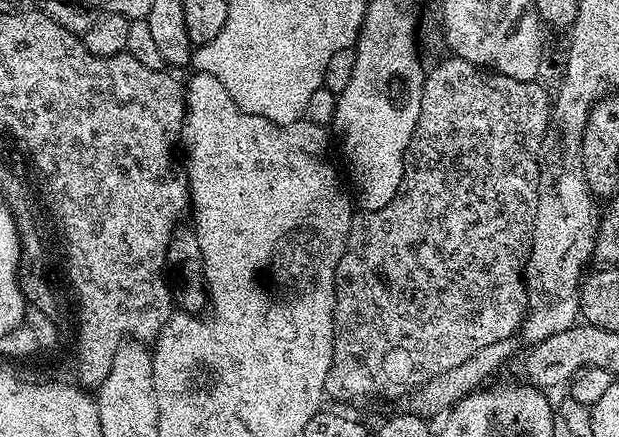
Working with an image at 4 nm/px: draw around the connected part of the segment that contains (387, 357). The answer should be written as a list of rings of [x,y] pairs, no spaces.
[[[450,56],[449,61],[443,61],[434,69],[430,68],[425,74],[425,86],[423,87],[423,99],[421,100],[421,110],[419,111],[419,119],[415,131],[411,135],[411,143],[405,152],[405,166],[403,167],[403,179],[399,183],[399,191],[395,195],[395,199],[391,199],[391,203],[387,203],[387,207],[383,207],[379,211],[371,211],[370,213],[362,212],[360,215],[354,216],[353,225],[349,229],[349,238],[345,244],[343,255],[337,264],[337,274],[335,275],[335,311],[333,312],[333,362],[331,363],[331,371],[327,371],[327,379],[325,380],[325,396],[337,401],[361,401],[364,397],[377,397],[382,393],[385,397],[401,397],[412,394],[414,390],[419,389],[421,385],[425,385],[433,376],[439,375],[441,372],[447,372],[453,367],[466,362],[467,359],[474,355],[475,352],[482,350],[483,347],[490,346],[501,339],[507,339],[514,336],[520,330],[522,321],[525,320],[525,300],[527,299],[527,291],[525,290],[525,264],[529,258],[529,252],[533,246],[533,228],[535,227],[535,211],[539,207],[539,162],[537,152],[539,151],[539,143],[543,139],[543,135],[547,131],[547,123],[549,122],[549,107],[551,104],[551,93],[541,86],[537,81],[520,81],[519,79],[511,79],[507,75],[490,71],[484,67],[473,65],[470,61],[464,61],[458,57]]]

